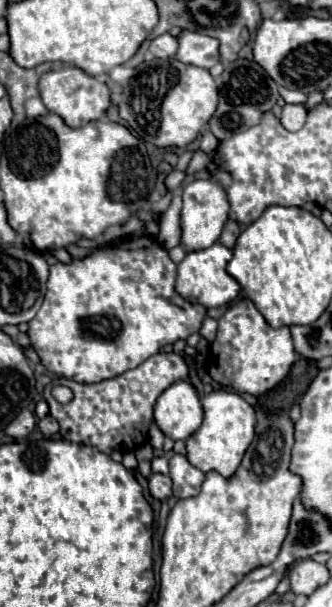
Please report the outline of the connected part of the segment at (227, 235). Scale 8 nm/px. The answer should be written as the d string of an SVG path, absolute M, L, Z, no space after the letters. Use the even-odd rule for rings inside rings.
M228 221L226 223L226 227L224 227L224 231L222 231L222 235L220 235L220 243L222 245L226 245L226 247L234 247L234 243L236 243L236 239L238 239L238 235L240 235L240 225L236 223L236 221Z

